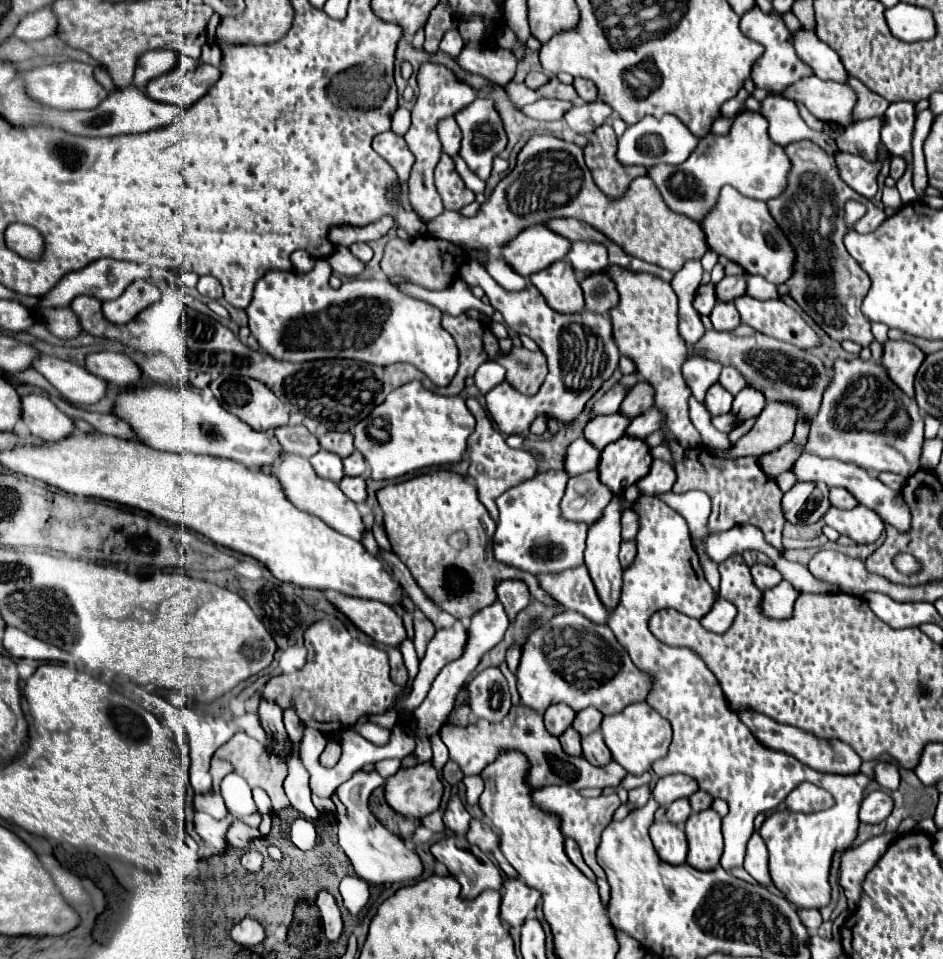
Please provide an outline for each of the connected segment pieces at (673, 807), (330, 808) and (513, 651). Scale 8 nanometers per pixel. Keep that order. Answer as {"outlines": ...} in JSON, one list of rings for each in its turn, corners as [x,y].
{"outlines":[[[[676,799],[674,803],[668,805],[668,811],[666,811],[666,817],[670,823],[676,823],[676,825],[682,825],[686,823],[686,819],[690,817],[692,809],[690,809],[690,803],[688,799]]],[[[314,794],[311,796],[312,802],[320,812],[329,812],[336,814],[336,807],[331,798],[321,798]]],[[[514,644],[508,647],[506,651],[506,663],[510,667],[510,671],[514,673],[516,667],[518,667],[518,661],[520,661],[520,653],[522,653],[522,645]]]]}

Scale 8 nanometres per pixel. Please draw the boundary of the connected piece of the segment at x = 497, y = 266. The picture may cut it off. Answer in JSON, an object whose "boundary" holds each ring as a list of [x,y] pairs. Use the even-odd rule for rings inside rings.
{"boundary":[[[490,255],[488,263],[486,263],[486,271],[492,275],[492,279],[504,287],[504,289],[510,289],[510,291],[520,291],[528,285],[528,281],[524,277],[520,277],[518,273],[512,273],[508,269],[508,265],[500,259],[496,259],[496,255]]]}

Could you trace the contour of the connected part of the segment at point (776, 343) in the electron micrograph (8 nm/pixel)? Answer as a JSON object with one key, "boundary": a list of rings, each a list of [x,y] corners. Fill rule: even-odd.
{"boundary":[[[740,325],[734,331],[718,333],[718,331],[706,331],[700,339],[700,343],[694,343],[688,347],[688,359],[692,355],[704,355],[706,359],[716,359],[722,367],[730,365],[736,367],[744,379],[748,379],[748,387],[756,387],[756,391],[764,391],[764,397],[768,403],[796,403],[798,419],[812,419],[816,417],[816,411],[820,409],[820,399],[828,387],[830,373],[826,371],[824,363],[814,357],[812,353],[806,353],[804,349],[792,347],[790,343],[784,343],[780,339],[768,337],[758,333],[756,329],[748,325]]]}

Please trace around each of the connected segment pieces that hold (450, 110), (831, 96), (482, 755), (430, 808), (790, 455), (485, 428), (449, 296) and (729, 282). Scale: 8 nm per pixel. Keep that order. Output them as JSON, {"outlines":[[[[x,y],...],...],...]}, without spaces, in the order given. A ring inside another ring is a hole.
{"outlines":[[[[430,63],[420,67],[418,87],[420,87],[420,95],[412,109],[412,125],[410,125],[410,131],[404,135],[404,139],[408,143],[408,149],[414,155],[414,165],[412,165],[412,171],[408,177],[408,201],[410,201],[412,211],[418,215],[418,219],[422,223],[426,223],[428,219],[434,219],[436,215],[440,215],[440,211],[444,211],[442,199],[434,187],[434,167],[442,155],[442,145],[438,141],[436,123],[442,117],[454,115],[456,111],[460,111],[462,107],[472,103],[478,93],[474,89],[470,89],[468,85],[458,83],[448,69],[444,69],[440,65],[430,65]]],[[[810,75],[792,83],[792,87],[786,87],[782,97],[802,103],[820,121],[836,123],[842,127],[852,123],[850,113],[856,103],[856,95],[850,85],[820,81],[818,77]]],[[[524,705],[512,707],[510,713],[502,719],[502,723],[488,723],[484,719],[480,719],[478,725],[468,725],[468,727],[456,727],[456,725],[446,723],[440,729],[440,737],[450,751],[450,759],[460,765],[464,775],[478,775],[504,749],[516,749],[528,757],[528,761],[532,765],[530,773],[528,773],[528,783],[536,785],[536,787],[544,787],[544,785],[552,785],[552,783],[556,783],[556,785],[568,783],[574,789],[584,789],[584,787],[618,789],[622,785],[622,779],[628,775],[614,761],[604,767],[594,767],[584,757],[566,755],[556,737],[550,735],[550,739],[548,739],[548,731],[542,723],[542,717],[534,709],[524,707]]],[[[430,761],[416,767],[398,769],[386,779],[384,799],[386,803],[408,819],[424,819],[440,809],[444,785],[440,783],[436,769]]],[[[786,443],[784,447],[776,449],[774,453],[762,455],[762,471],[768,477],[778,477],[782,471],[786,471],[802,453],[802,449],[798,449],[794,443]]],[[[468,397],[466,399],[466,407],[470,409],[470,413],[476,419],[476,431],[470,435],[468,439],[468,457],[470,457],[470,469],[468,475],[476,479],[476,489],[478,489],[478,499],[482,501],[482,505],[488,509],[490,517],[496,521],[498,519],[498,507],[496,507],[496,499],[508,491],[510,487],[526,481],[528,477],[536,475],[536,461],[530,453],[522,451],[522,449],[510,449],[504,443],[504,437],[500,431],[494,431],[492,421],[488,417],[488,413],[482,409],[482,405],[474,399]]],[[[456,279],[456,283],[452,287],[442,289],[442,291],[430,291],[430,289],[424,289],[420,285],[414,285],[414,283],[404,283],[404,285],[396,285],[396,287],[406,291],[412,297],[418,297],[418,299],[424,299],[424,301],[436,305],[442,313],[448,313],[448,315],[462,315],[466,309],[476,309],[489,317],[495,312],[490,304],[476,299],[470,293],[468,285],[464,285],[460,279]]],[[[744,275],[738,277],[724,277],[720,283],[716,283],[716,297],[722,303],[730,303],[736,297],[746,293],[746,283],[744,283]]]]}

